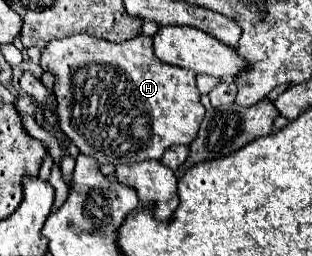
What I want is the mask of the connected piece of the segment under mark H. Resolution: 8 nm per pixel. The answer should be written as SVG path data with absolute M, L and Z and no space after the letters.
M89 34L53 40L43 48L41 68L55 74L59 128L99 164L159 160L169 146L191 144L205 116L195 74L155 58L149 36L119 44Z

